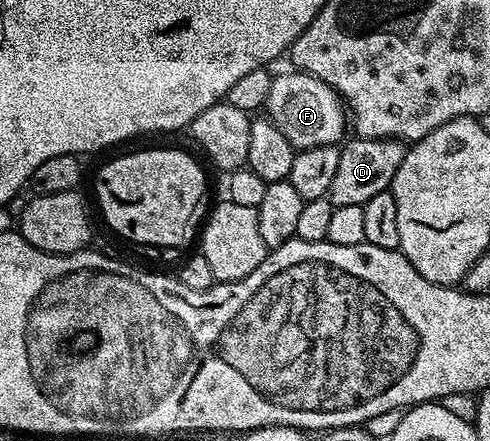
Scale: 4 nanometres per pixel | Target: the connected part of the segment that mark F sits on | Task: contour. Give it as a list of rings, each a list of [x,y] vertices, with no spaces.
[[[295,68],[289,74],[276,74],[270,84],[266,117],[290,140],[293,150],[335,146],[345,141],[346,103],[330,84]]]

